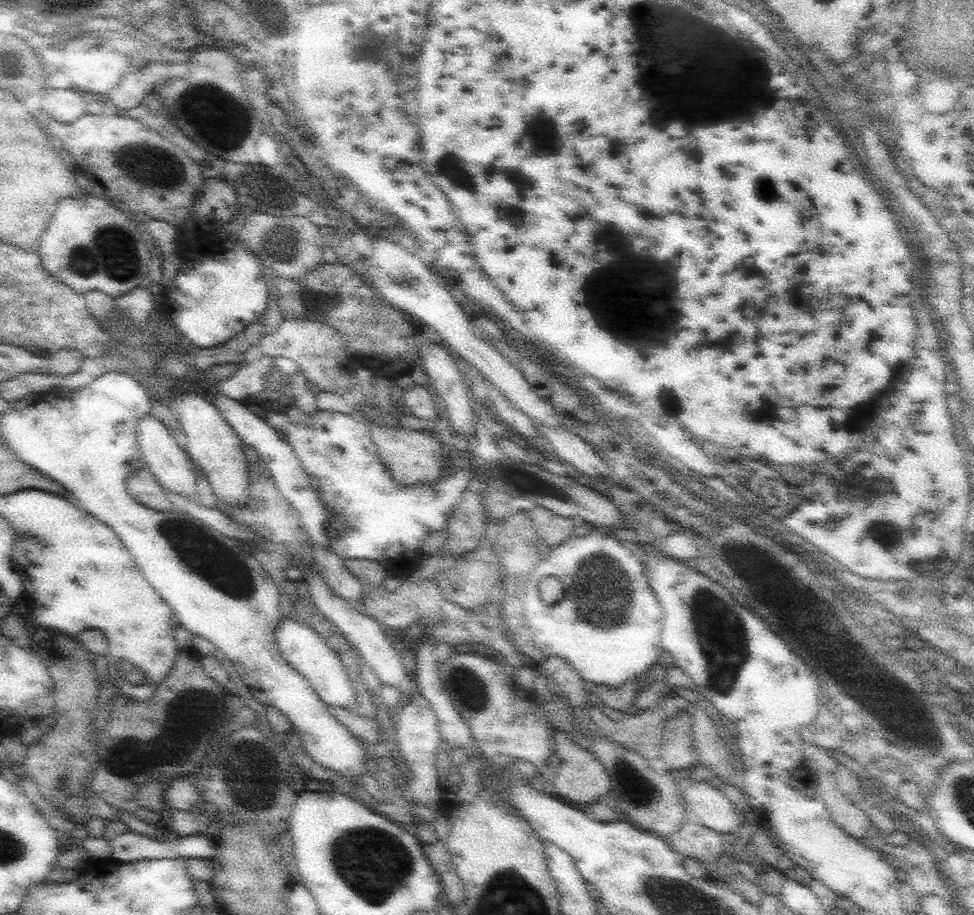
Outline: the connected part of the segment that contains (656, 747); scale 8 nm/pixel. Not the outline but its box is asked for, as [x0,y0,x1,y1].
[589,696,679,760]

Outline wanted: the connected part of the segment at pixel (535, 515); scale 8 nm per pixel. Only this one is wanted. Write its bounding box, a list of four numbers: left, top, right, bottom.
[529,506,573,548]

